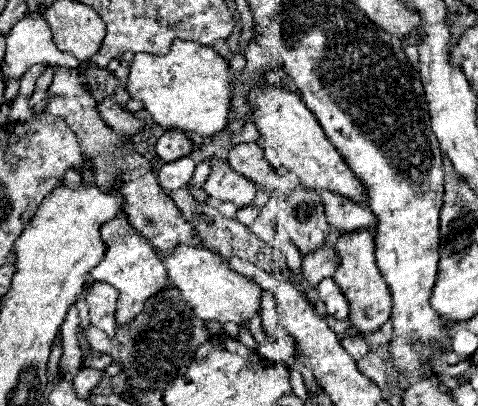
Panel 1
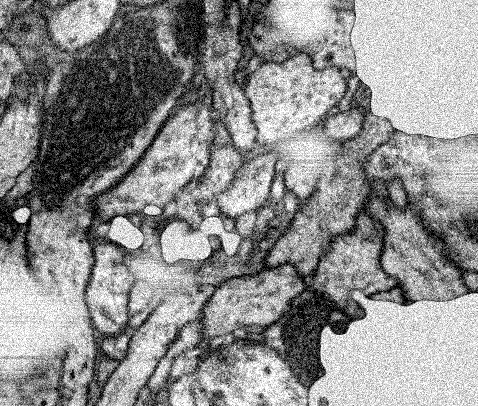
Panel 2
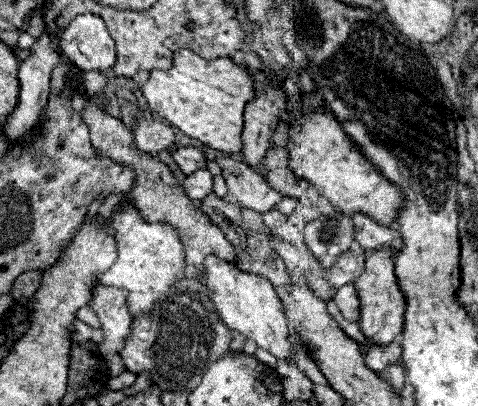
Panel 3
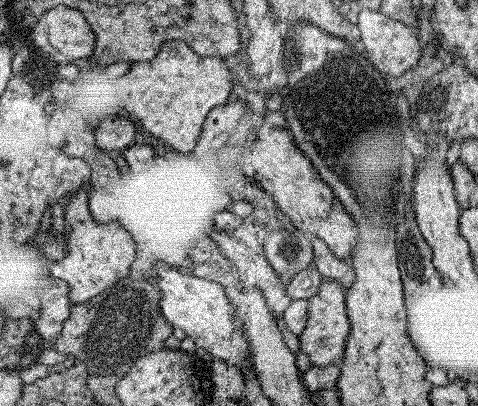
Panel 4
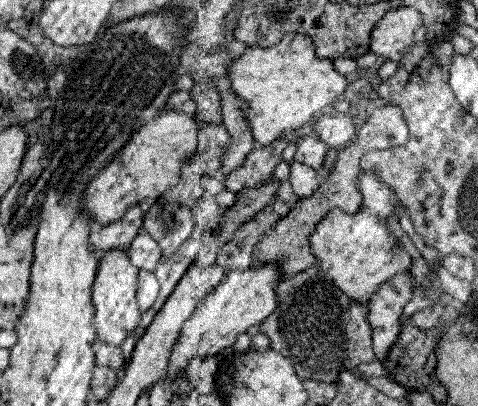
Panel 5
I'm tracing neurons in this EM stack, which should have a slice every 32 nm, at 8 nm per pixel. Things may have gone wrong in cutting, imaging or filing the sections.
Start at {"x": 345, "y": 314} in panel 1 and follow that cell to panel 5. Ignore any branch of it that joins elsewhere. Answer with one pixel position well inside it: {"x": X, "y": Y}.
{"x": 147, "y": 290}

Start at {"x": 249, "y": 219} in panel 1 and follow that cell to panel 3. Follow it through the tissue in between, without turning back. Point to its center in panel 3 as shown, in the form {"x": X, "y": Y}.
{"x": 273, "y": 219}

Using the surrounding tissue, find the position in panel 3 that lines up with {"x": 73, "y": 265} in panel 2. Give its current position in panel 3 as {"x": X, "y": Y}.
{"x": 414, "y": 275}

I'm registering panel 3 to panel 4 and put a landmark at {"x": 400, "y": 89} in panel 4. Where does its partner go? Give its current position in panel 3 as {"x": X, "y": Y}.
{"x": 440, "y": 58}

